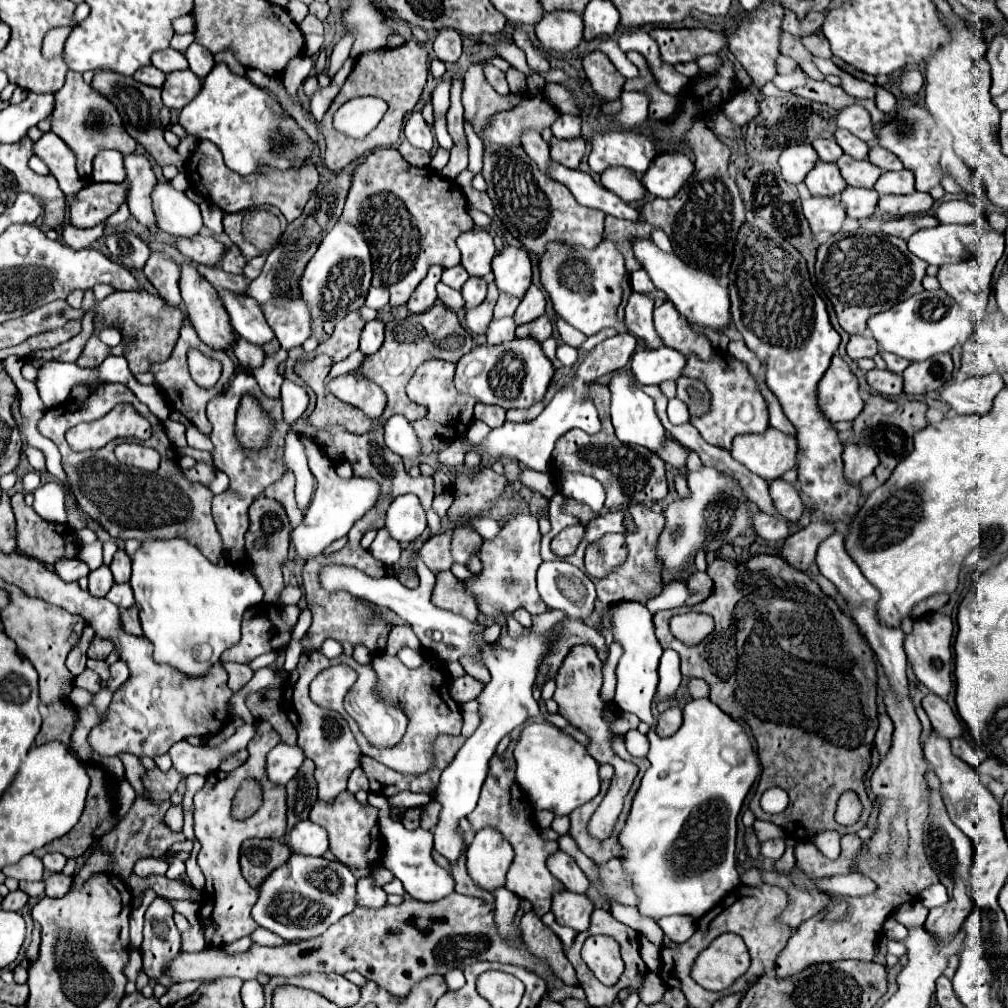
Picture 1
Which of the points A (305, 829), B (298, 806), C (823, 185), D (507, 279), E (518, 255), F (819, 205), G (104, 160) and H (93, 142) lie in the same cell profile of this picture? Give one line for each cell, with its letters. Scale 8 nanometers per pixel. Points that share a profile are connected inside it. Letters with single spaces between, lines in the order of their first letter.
A
B
C
D E
F
G
H

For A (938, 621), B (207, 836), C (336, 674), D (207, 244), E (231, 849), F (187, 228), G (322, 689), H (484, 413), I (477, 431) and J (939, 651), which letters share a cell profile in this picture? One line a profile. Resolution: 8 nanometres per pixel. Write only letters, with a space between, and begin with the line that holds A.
A J
B E
C G
D
F
H
I

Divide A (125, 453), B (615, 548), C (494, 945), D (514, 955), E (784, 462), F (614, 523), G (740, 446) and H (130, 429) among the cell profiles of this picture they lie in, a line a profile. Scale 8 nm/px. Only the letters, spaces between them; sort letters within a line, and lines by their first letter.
A
B
C D
E G
F
H

